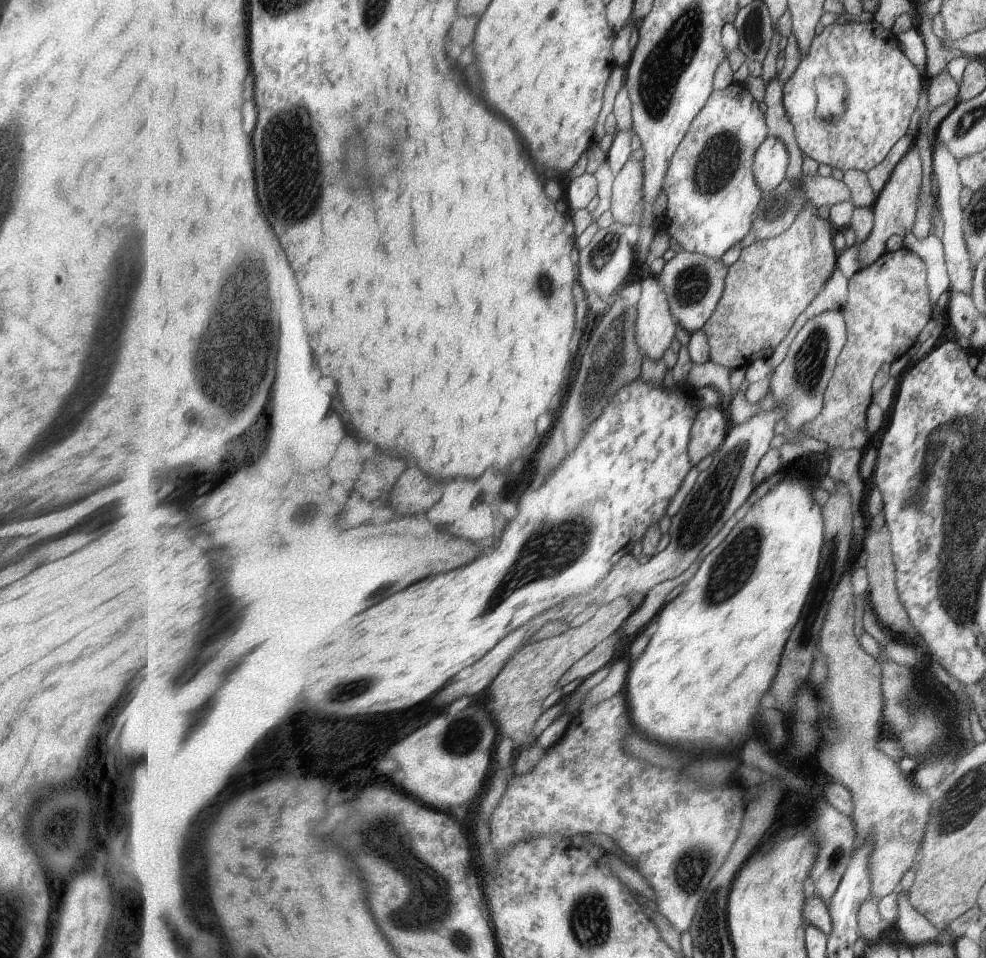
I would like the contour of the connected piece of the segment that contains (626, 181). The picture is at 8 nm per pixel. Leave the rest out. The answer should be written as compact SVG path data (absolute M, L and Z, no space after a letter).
M629 159L613 181L610 210L613 220L624 225L637 224L644 210L644 160Z

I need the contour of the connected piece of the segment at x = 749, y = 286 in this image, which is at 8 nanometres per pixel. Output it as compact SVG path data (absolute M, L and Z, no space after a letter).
M808 203L785 232L772 239L759 239L742 250L740 259L730 266L723 298L703 328L707 333L710 355L715 364L732 369L748 368L756 360L773 356L801 313L817 298L838 268L839 252L833 244L834 234L834 224L830 219L824 219L819 208Z

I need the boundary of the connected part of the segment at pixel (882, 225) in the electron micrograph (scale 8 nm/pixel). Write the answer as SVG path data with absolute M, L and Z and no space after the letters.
M914 143L903 160L898 162L887 186L878 194L873 206L875 218L871 234L862 243L857 244L862 269L879 260L879 257L887 252L886 246L892 236L905 238L909 233L913 233L915 221L918 219L919 196L924 185L926 182L923 180L923 160L919 156L919 148Z

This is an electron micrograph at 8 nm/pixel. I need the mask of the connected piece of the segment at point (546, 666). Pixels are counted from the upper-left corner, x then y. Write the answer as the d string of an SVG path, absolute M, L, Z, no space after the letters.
M628 595L616 598L611 604L591 611L593 616L585 618L582 625L568 629L560 635L525 645L513 656L489 686L493 701L488 704L487 710L495 714L494 722L497 724L499 737L509 737L519 744L525 744L529 740L529 734L533 732L535 722L543 714L545 698L558 688L562 676L589 654L591 649L599 646L603 639L620 631L625 618L629 618L635 610Z

